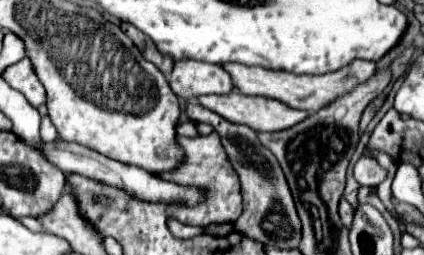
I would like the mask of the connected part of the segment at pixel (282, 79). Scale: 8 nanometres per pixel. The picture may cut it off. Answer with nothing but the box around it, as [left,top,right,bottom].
[222,60,376,112]

